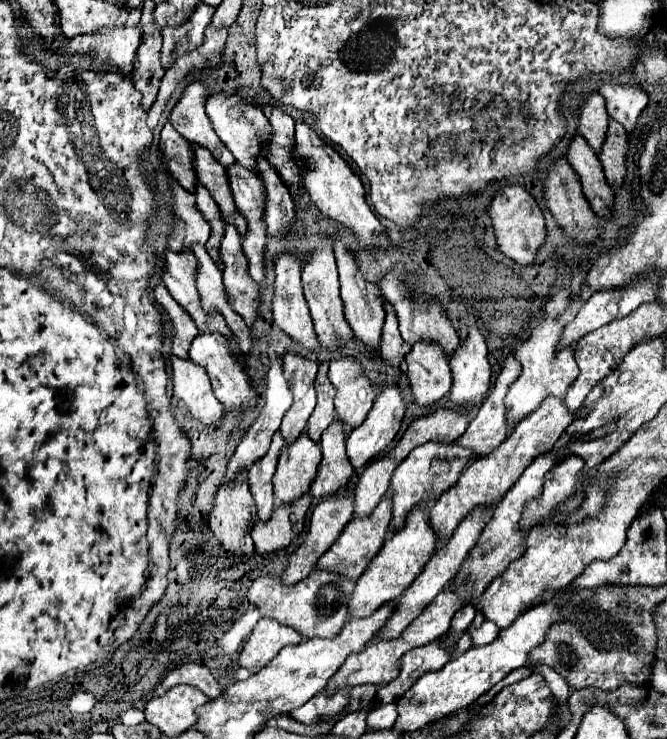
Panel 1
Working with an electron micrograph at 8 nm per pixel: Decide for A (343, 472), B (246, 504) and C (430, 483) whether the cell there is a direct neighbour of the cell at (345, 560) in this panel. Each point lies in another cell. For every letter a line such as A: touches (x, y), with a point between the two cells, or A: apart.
A: apart
B: apart
C: touches (392, 509)

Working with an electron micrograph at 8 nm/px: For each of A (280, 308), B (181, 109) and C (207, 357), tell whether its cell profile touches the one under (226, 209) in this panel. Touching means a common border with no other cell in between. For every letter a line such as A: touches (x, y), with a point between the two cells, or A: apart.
A: apart
B: touches (210, 153)
C: apart

